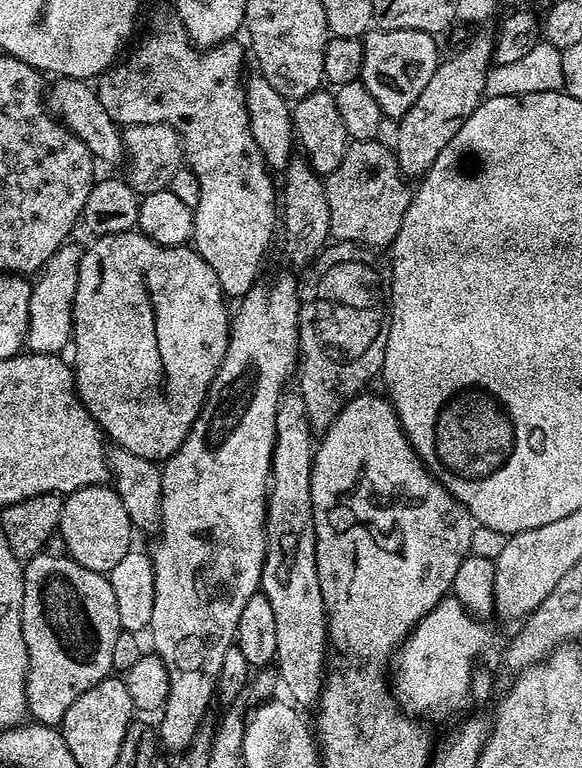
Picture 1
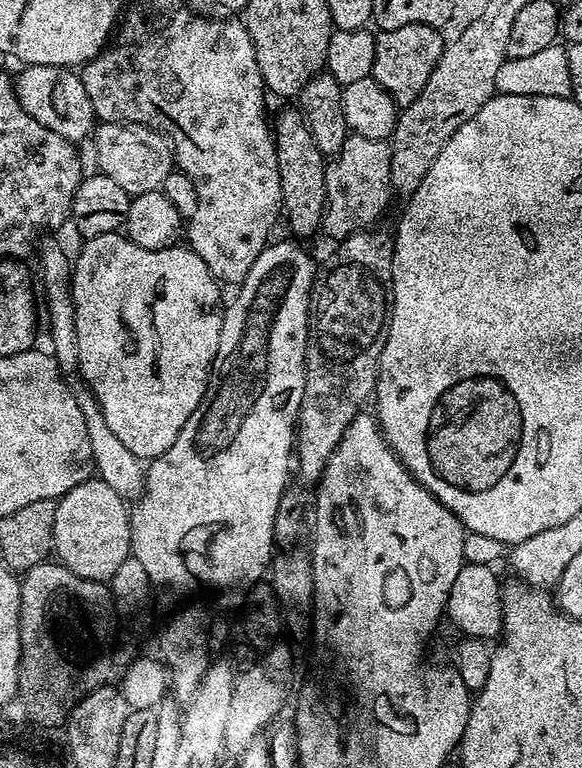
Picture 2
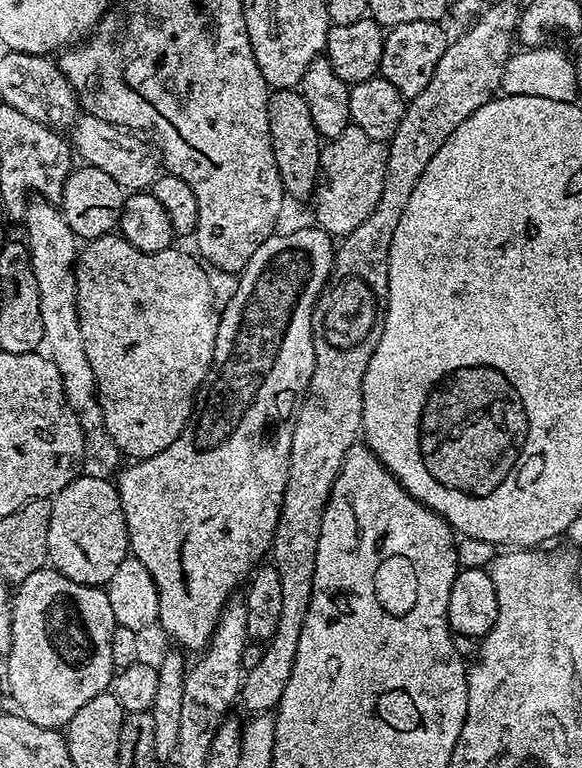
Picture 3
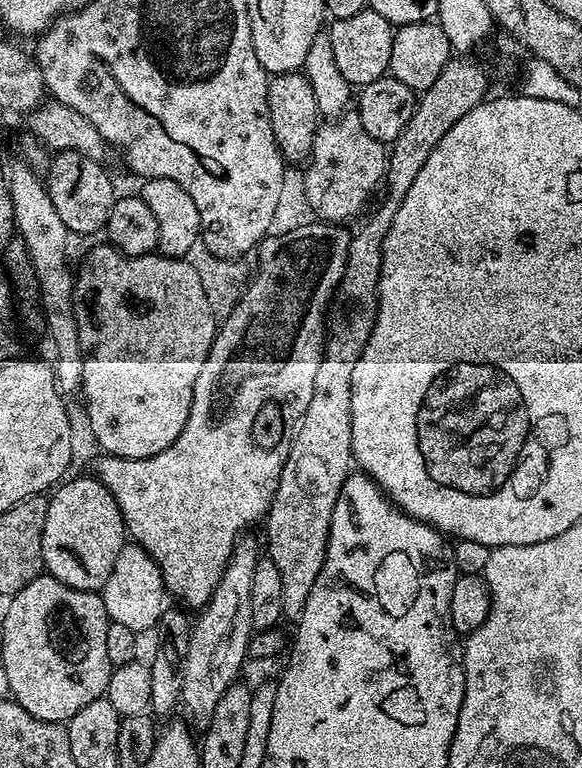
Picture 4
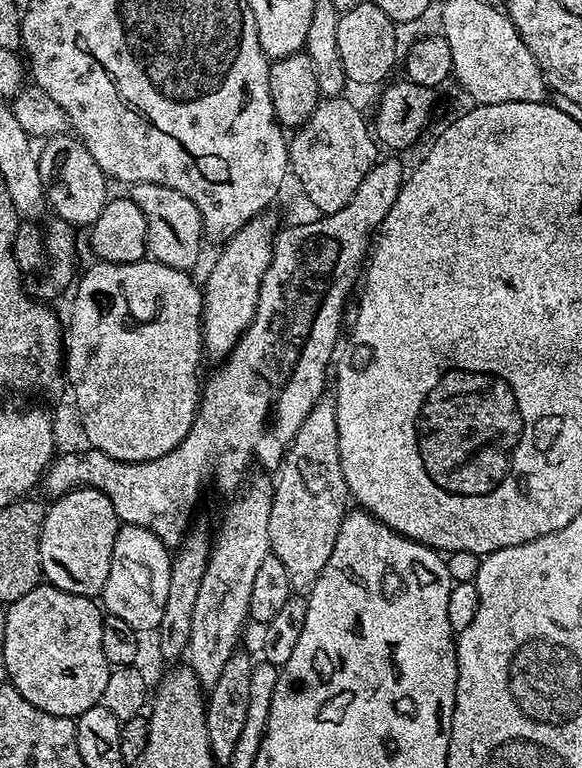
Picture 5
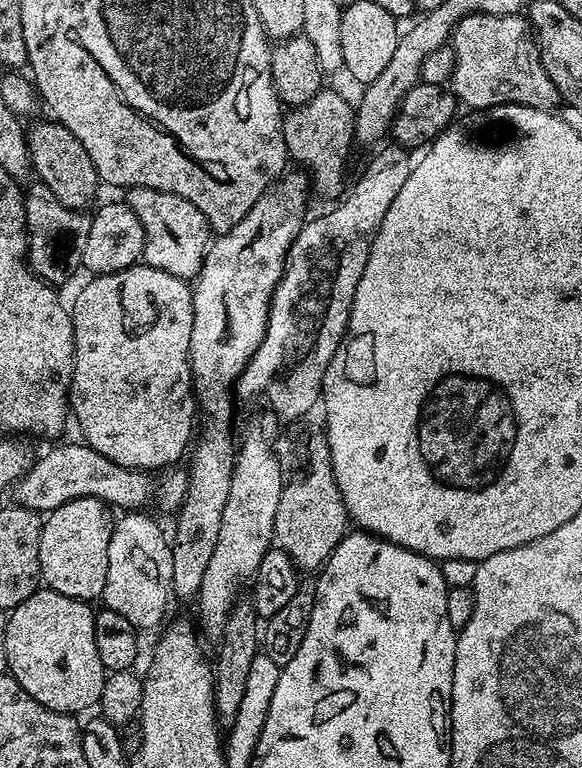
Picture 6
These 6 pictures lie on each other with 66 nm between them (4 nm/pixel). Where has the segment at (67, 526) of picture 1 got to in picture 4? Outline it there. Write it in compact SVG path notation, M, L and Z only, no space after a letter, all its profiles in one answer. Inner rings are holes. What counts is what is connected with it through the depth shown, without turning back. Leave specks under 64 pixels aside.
M88 474L78 477L77 480L72 479L65 479L48 496L46 526L42 530L44 572L74 590L100 592L106 586L106 578L110 578L110 570L114 570L114 561L118 559L118 554L126 543L124 519L118 510L114 494L110 494L110 490L106 490L106 486L102 486L102 482L97 480L95 475Z

